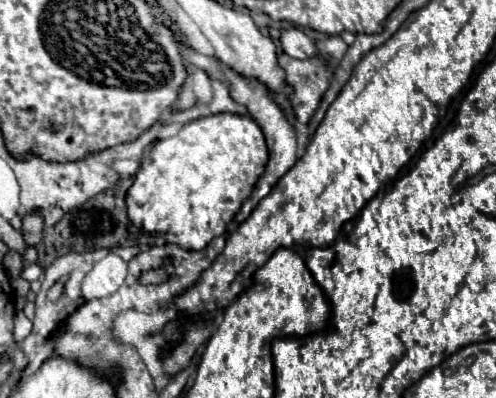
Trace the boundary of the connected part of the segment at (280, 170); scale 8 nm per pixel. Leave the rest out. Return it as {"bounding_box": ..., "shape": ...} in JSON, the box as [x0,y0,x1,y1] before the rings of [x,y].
{"bounding_box":[176,40,296,218],"shape":[[[176,40],[176,44],[178,44],[178,50],[180,50],[182,58],[184,58],[188,64],[204,70],[212,80],[224,82],[224,84],[230,88],[230,96],[234,98],[234,102],[246,106],[246,108],[248,108],[248,114],[252,116],[252,120],[256,120],[256,124],[258,124],[258,126],[262,128],[262,132],[264,132],[264,138],[266,138],[266,144],[268,144],[268,152],[270,152],[270,160],[268,160],[268,164],[266,164],[264,174],[258,178],[258,182],[256,182],[256,186],[254,186],[254,192],[252,192],[250,198],[242,204],[242,210],[240,210],[240,212],[242,212],[242,218],[248,218],[250,212],[258,206],[258,202],[260,202],[262,198],[266,198],[266,196],[270,194],[270,190],[274,188],[274,184],[294,166],[294,162],[296,162],[296,134],[294,134],[294,126],[292,126],[292,122],[284,116],[282,108],[274,102],[274,98],[272,98],[272,94],[270,94],[270,90],[268,90],[266,84],[262,84],[262,82],[256,80],[256,78],[248,78],[248,76],[242,76],[242,74],[234,72],[234,70],[232,70],[230,66],[226,66],[224,62],[220,62],[220,60],[216,60],[216,58],[212,58],[212,56],[204,56],[204,54],[196,52],[192,46],[188,46],[188,44],[182,42],[182,40]]]}

